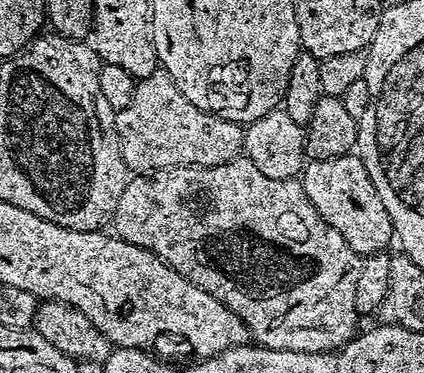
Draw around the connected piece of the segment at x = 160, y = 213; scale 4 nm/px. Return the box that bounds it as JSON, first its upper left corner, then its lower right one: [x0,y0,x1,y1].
[111,156,362,354]

